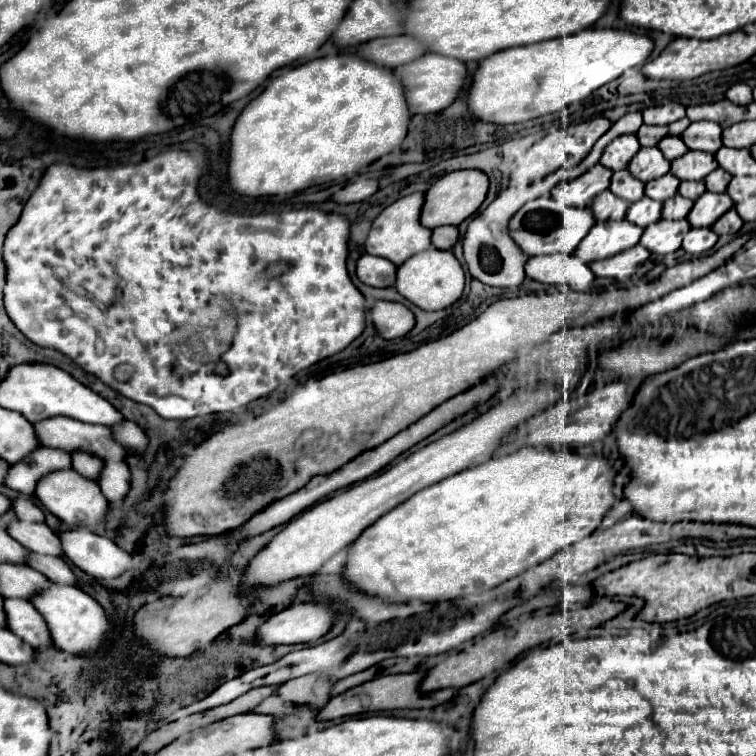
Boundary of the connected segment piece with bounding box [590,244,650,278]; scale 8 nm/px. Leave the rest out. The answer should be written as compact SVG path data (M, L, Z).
M640 244L636 248L630 248L626 252L620 252L618 256L606 258L606 260L596 260L590 264L592 272L596 276L608 276L608 278L628 278L636 274L636 270L650 258L650 252L642 248Z

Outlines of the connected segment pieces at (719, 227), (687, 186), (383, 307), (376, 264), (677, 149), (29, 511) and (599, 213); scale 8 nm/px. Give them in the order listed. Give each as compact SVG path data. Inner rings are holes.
M732 208L732 210L728 210L724 216L720 216L720 218L714 222L712 228L714 228L716 234L730 234L730 236L734 236L734 234L740 232L742 226L744 226L742 218L740 218L738 212Z
M698 180L698 182L682 182L680 188L678 188L678 192L682 196L690 198L690 200L696 200L700 194L706 192L706 184L702 180Z
M378 300L370 312L378 334L386 340L402 338L414 328L414 314L404 304Z
M370 254L360 256L356 274L360 282L376 288L388 288L388 286L394 286L396 282L396 266L386 258L378 258Z
M664 136L660 142L658 142L658 148L662 150L662 154L666 156L666 160L676 160L680 156L684 156L688 152L686 144L682 142L680 136Z
M18 498L16 502L12 502L14 512L18 512L18 520L26 520L26 522L44 522L44 512L30 500L30 498Z
M610 190L598 194L592 202L592 212L596 220L622 220L626 218L626 210L628 210L628 202L614 196Z

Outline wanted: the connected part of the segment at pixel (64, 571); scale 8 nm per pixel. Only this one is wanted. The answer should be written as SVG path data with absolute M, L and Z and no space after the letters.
M30 552L28 556L28 564L42 572L48 580L56 582L56 584L66 584L66 586L78 586L78 580L74 576L74 572L70 570L70 566L66 564L66 560L62 558L52 558L52 556L42 556L36 552Z

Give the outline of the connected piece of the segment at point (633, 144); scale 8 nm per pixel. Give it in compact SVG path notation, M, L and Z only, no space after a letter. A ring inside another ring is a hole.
M636 134L618 136L618 138L614 138L614 140L606 146L600 162L602 162L606 168L614 170L614 172L616 172L616 170L624 170L638 150L640 150L640 142L638 142L638 136L636 136Z

